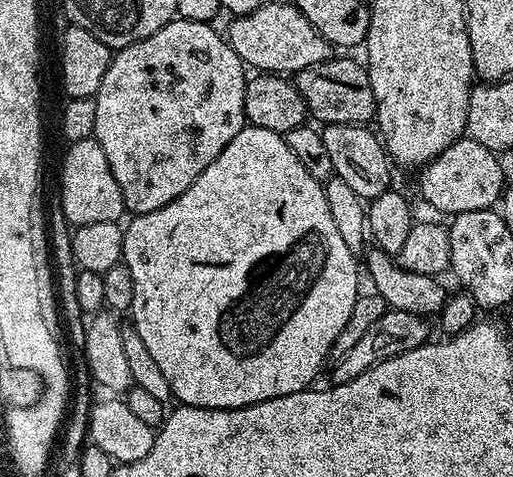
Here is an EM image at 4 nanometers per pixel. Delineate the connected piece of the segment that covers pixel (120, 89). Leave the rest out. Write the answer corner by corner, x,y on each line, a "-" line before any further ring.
175,17
159,33
143,41
122,47
103,73
103,85
95,96
93,138
107,153
107,165
119,181
126,212
133,215
151,213
179,197
227,149
227,141
246,126
245,80
247,68
213,23
187,21

